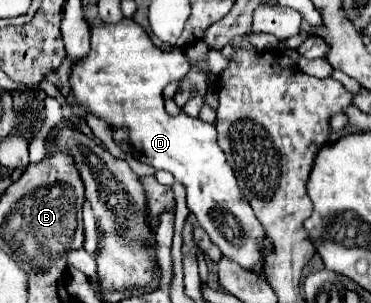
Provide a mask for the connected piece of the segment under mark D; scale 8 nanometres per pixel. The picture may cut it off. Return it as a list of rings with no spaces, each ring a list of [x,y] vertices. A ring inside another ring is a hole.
[[[123,18],[116,24],[101,24],[93,26],[91,30],[91,44],[89,56],[77,64],[75,70],[75,82],[73,82],[73,98],[77,104],[85,110],[95,112],[99,118],[103,118],[113,130],[119,126],[129,128],[133,154],[137,160],[151,164],[155,170],[167,170],[175,176],[177,182],[181,182],[187,190],[187,206],[195,214],[199,226],[209,234],[209,238],[221,248],[223,256],[229,260],[237,262],[245,270],[255,270],[265,266],[265,256],[263,256],[263,238],[265,238],[265,228],[261,222],[255,218],[249,202],[245,200],[241,188],[237,186],[237,178],[227,164],[227,156],[217,144],[217,130],[213,124],[207,124],[199,118],[189,118],[185,112],[179,116],[169,116],[165,112],[165,102],[163,102],[163,88],[173,82],[181,80],[189,72],[189,62],[185,54],[179,48],[173,48],[169,52],[159,50],[147,32],[133,22],[131,18]]]

